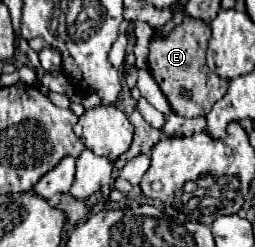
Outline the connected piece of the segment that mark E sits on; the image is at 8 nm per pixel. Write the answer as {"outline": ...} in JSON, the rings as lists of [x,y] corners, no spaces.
{"outline":[[[185,16],[183,22],[177,24],[165,38],[159,38],[159,32],[155,32],[149,44],[149,58],[147,58],[149,72],[163,90],[173,112],[183,118],[205,116],[211,110],[211,106],[219,102],[219,98],[223,98],[228,89],[228,81],[213,74],[205,64],[205,50],[209,36],[211,36],[209,24]]]}

